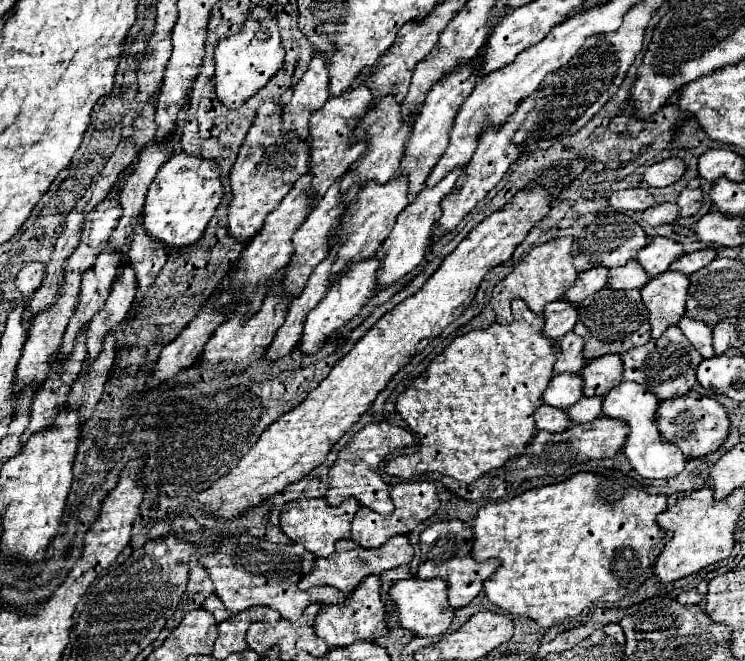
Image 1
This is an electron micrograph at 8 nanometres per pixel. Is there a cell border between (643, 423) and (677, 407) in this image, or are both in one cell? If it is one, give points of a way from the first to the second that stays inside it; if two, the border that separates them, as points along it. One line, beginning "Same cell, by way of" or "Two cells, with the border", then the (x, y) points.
Two cells, with the border (660, 400), (654, 416), (659, 433), (665, 441), (678, 447), (688, 460)

